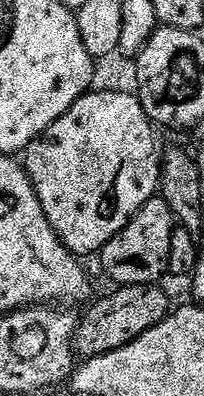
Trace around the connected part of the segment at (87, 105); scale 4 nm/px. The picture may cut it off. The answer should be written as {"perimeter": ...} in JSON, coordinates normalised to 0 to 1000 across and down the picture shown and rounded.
{"perimeter":[[[466,230],[402,242],[304,298],[270,303],[270,313],[250,313],[250,323],[230,323],[221,336],[196,348],[176,348],[142,369],[142,376],[118,381],[113,417],[142,437],[142,449],[162,460],[172,485],[191,495],[191,515],[230,545],[250,576],[279,591],[284,606],[353,641],[382,646],[412,646],[412,641],[471,644],[642,553],[667,551],[676,535],[701,525],[701,515],[735,510],[775,487],[789,449],[789,412],[779,407],[779,376],[770,379],[770,359],[750,351],[750,336],[760,336],[760,321],[735,308],[721,283],[667,235]]]}

